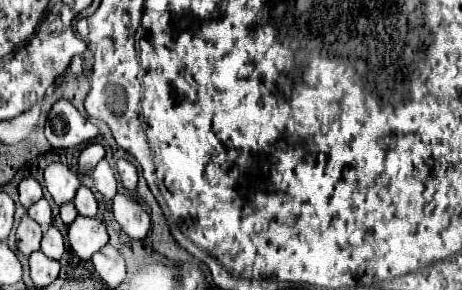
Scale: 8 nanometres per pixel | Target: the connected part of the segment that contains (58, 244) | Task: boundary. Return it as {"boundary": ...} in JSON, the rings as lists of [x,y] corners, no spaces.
{"boundary":[[[51,224],[45,230],[43,240],[41,240],[41,250],[45,256],[49,256],[53,260],[61,260],[61,256],[65,252],[65,240],[63,240],[63,236],[55,224]]]}

